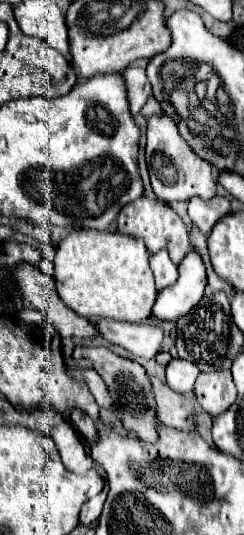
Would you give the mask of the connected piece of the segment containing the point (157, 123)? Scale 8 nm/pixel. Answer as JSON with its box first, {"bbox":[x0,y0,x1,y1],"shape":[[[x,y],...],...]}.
{"bbox":[147,113,217,203],"shape":[[[163,113],[147,119],[147,165],[151,185],[159,201],[175,203],[189,201],[191,197],[213,199],[217,195],[217,183],[213,179],[213,165],[201,159],[181,137],[177,125]]]}

